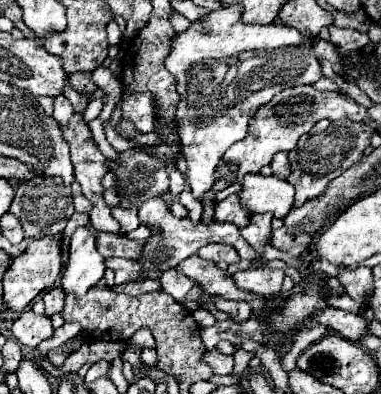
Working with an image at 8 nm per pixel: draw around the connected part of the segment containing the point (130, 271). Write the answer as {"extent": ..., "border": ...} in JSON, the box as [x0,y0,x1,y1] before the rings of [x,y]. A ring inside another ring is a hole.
{"extent":[106,259,142,285],"border":[[[108,259],[106,265],[110,269],[114,269],[116,273],[116,285],[124,285],[124,283],[132,283],[142,279],[140,277],[140,265],[136,261],[128,261],[128,259]]]}

